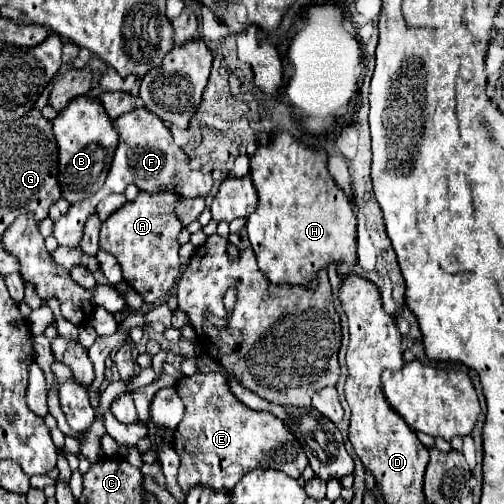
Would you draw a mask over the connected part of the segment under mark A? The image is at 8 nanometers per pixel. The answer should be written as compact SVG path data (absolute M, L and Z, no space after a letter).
M140 192L134 202L126 202L102 224L100 248L118 260L122 268L122 278L128 282L130 288L140 292L144 302L156 302L176 282L180 270L180 244L176 238L182 230L182 224L174 212L174 204L178 200L180 196L174 192Z

